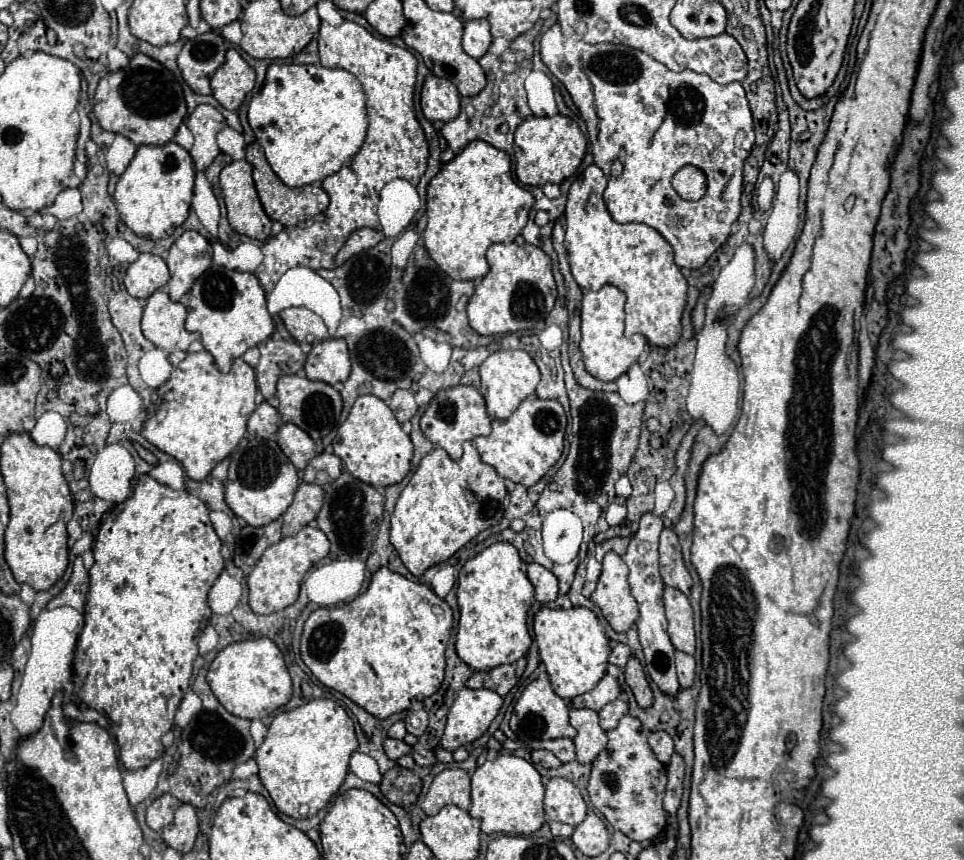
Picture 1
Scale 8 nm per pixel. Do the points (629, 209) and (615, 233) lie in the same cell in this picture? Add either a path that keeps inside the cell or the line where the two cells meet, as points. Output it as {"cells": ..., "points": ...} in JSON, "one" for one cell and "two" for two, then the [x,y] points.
{"cells":"two","points":[[594,164],[604,172],[609,180],[603,197],[610,216],[616,222],[622,224],[637,222],[654,228],[672,246],[674,262],[681,269]]}

